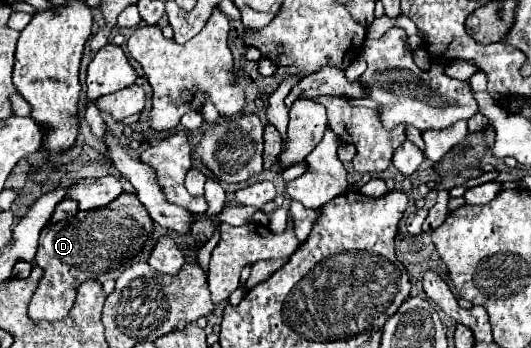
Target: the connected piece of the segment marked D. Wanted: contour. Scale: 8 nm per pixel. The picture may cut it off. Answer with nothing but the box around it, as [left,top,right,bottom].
[29,193,153,321]

